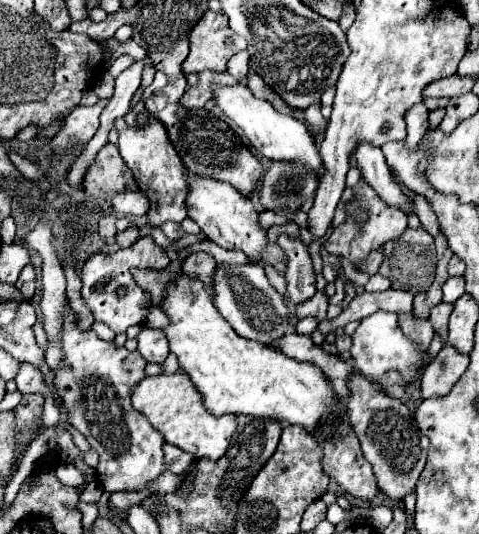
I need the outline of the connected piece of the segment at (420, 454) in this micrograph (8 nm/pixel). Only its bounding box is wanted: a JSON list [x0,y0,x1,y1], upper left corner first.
[346,372,430,500]

